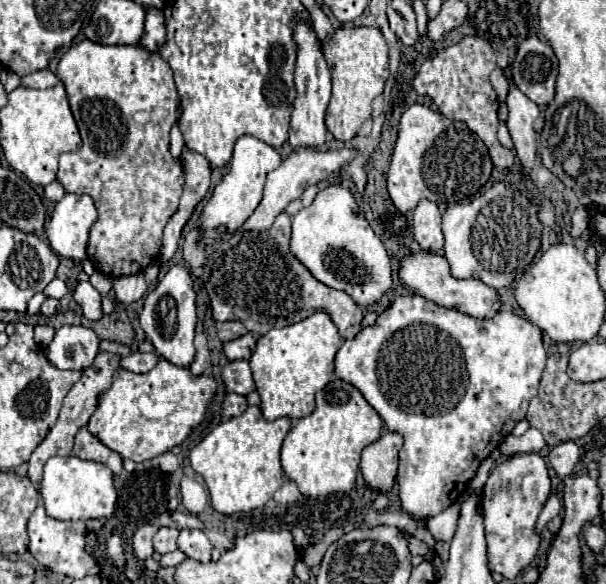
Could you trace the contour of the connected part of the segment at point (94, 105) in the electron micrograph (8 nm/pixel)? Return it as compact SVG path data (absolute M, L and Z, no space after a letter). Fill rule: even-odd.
M83 40L63 54L57 76L67 90L71 112L83 140L81 150L59 158L57 182L69 194L91 196L99 214L89 232L87 256L95 264L95 270L109 278L139 274L159 260L165 224L177 212L185 186L183 164L169 152L169 132L181 118L181 100L173 72L159 54L141 46L103 46ZM137 112L147 112L149 120L145 124L135 122Z

